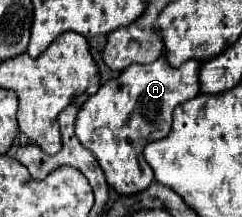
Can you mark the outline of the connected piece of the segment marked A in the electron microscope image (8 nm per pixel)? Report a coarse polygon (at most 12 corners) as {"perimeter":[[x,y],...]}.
{"perimeter":[[197,59],[129,65],[81,105],[75,135],[117,193],[199,95]]}

